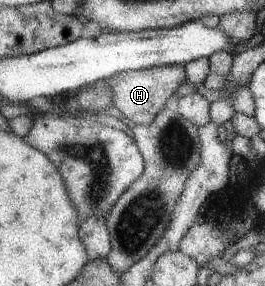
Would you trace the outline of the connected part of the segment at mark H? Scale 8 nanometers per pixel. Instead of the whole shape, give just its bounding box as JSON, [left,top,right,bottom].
[107,65,187,125]

